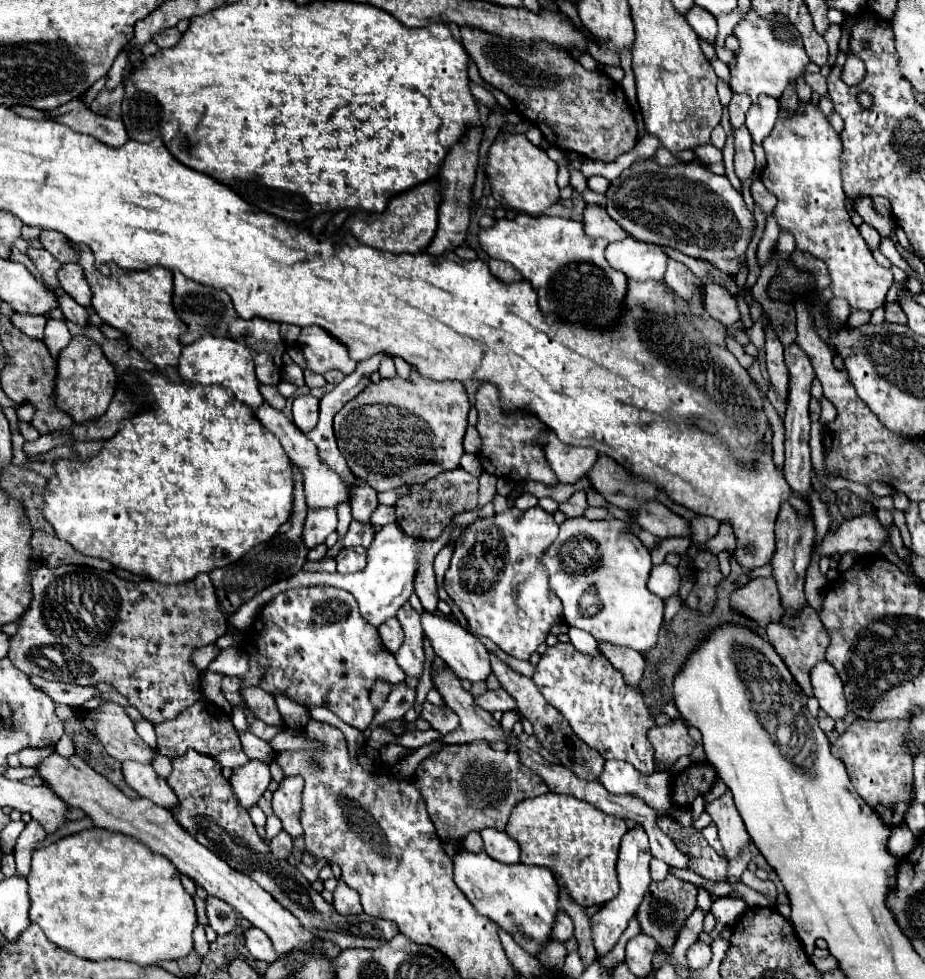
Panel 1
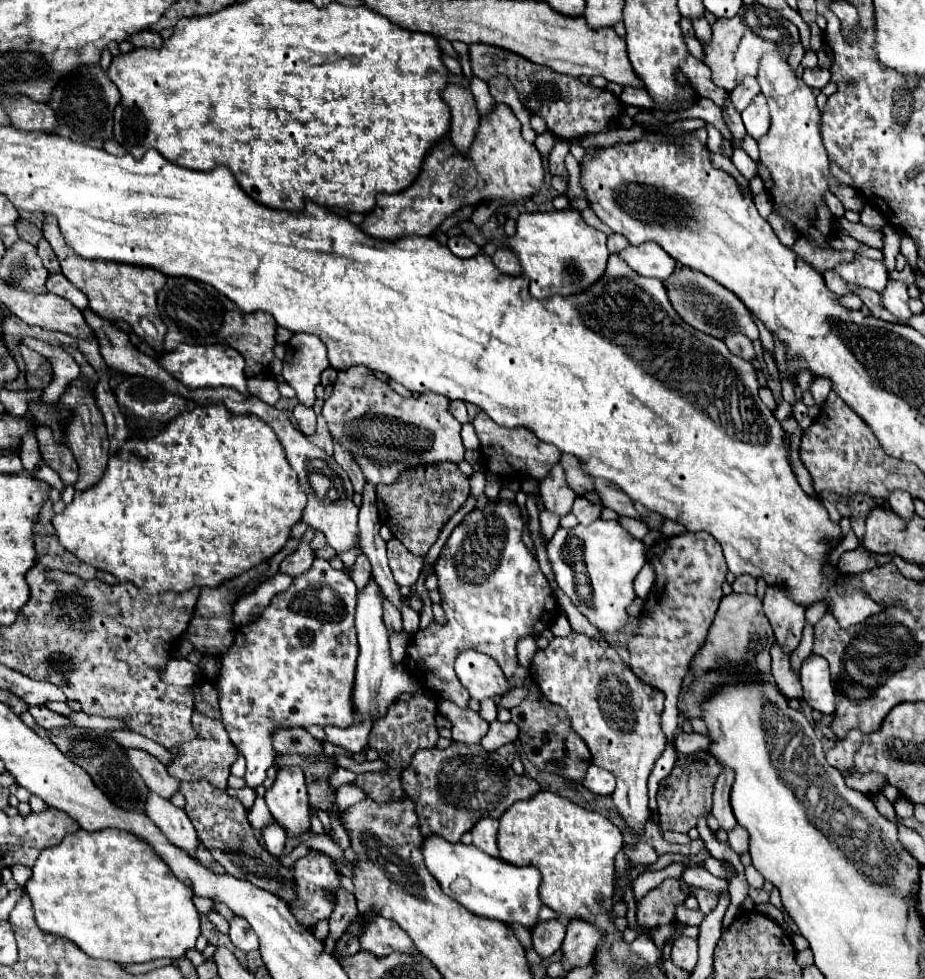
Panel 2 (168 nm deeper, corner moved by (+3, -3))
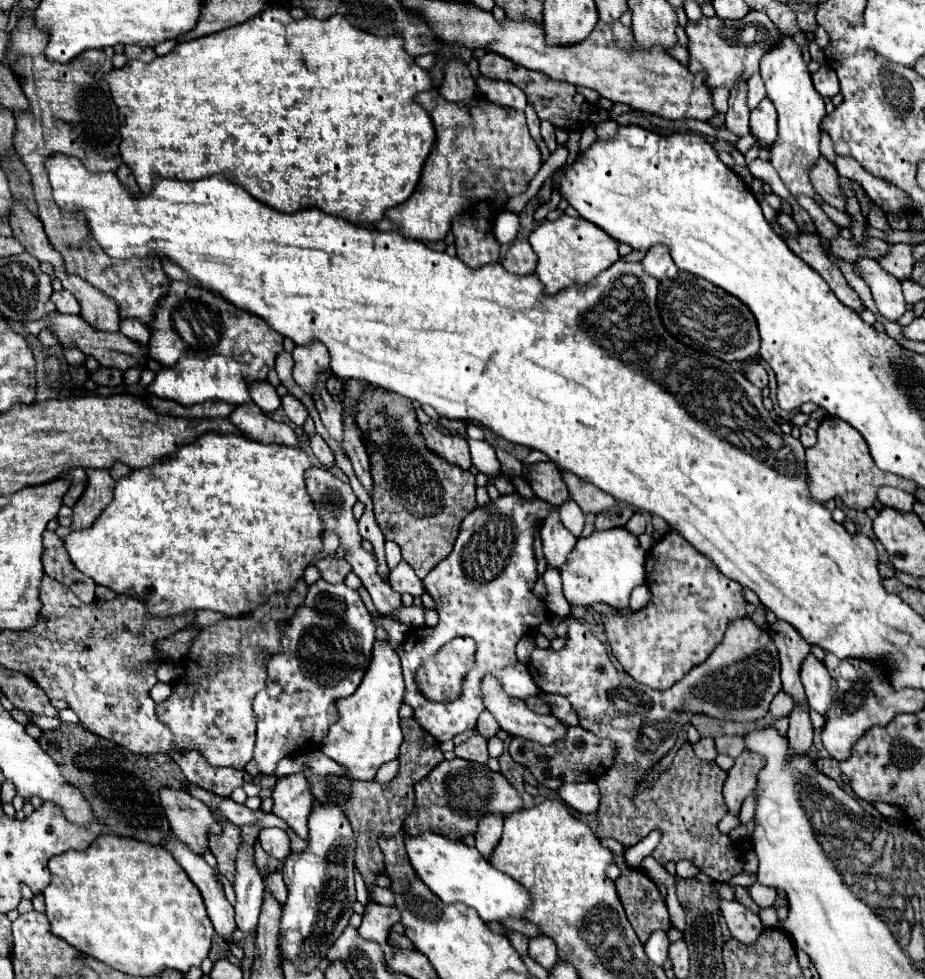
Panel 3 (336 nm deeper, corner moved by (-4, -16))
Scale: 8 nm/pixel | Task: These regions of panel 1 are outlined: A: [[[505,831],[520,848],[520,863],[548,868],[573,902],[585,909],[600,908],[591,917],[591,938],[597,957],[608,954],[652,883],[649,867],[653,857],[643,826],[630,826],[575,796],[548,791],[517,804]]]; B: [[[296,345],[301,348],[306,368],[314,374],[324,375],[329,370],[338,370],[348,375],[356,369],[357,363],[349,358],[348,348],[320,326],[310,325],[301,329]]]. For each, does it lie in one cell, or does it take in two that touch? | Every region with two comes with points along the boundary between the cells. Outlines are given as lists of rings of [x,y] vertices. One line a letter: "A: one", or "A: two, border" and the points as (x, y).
A: two, border (630, 826), (621, 837), (618, 848), (616, 860), (617, 893), (600, 908)
B: one

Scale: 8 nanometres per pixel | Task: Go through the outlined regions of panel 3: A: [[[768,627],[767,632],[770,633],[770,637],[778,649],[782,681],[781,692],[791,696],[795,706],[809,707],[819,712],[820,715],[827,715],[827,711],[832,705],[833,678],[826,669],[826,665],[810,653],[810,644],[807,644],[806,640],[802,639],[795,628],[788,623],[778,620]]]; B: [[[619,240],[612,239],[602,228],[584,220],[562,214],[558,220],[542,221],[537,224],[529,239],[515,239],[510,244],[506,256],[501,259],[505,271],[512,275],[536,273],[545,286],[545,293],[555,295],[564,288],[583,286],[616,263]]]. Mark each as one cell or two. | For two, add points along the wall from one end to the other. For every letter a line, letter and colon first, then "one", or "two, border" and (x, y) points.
A: two, border (809, 652), (803, 658), (799, 667), (800, 683), (803, 687), (804, 698), (809, 706)
B: two, border (529, 239), (528, 242), (536, 255), (535, 272)

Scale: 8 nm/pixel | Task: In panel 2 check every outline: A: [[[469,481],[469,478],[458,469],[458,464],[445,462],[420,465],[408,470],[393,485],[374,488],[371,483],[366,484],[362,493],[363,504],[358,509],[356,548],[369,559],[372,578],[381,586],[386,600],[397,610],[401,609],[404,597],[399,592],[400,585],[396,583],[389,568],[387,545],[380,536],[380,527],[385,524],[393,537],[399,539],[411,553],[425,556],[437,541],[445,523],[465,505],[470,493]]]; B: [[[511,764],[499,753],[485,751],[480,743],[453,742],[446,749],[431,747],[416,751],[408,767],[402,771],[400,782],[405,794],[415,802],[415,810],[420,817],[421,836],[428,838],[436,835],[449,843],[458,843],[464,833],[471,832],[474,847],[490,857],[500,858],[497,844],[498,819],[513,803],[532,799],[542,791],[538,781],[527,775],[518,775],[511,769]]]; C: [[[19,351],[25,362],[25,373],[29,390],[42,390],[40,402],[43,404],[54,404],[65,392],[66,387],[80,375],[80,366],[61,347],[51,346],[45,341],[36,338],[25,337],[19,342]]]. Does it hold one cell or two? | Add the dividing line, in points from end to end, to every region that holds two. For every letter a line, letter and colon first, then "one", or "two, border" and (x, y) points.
A: two, border (376, 488), (375, 503), (379, 519), (382, 523)
B: two, border (497, 820), (491, 817), (481, 818), (470, 831)
C: two, border (22, 341), (35, 351), (39, 351), (51, 365), (51, 380), (42, 390)

